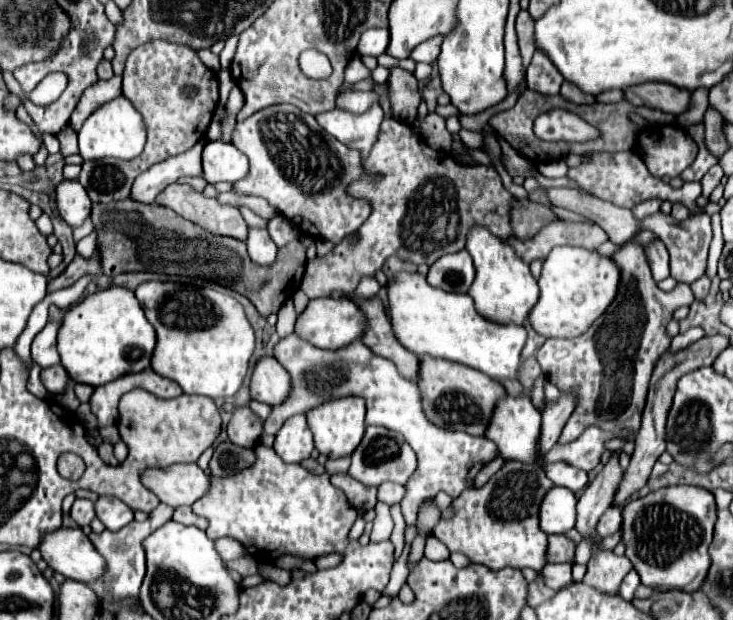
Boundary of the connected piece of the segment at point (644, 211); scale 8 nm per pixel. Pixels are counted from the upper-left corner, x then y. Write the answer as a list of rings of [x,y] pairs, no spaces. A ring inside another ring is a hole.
[[[659,198],[645,200],[645,202],[641,202],[641,204],[637,204],[637,206],[633,208],[633,214],[635,214],[637,218],[645,218],[645,216],[649,216],[649,214],[653,214],[653,212],[659,212],[661,204],[663,204],[663,200],[659,200]]]

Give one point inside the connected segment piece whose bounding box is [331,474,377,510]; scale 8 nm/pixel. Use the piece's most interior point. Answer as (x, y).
(363, 498)

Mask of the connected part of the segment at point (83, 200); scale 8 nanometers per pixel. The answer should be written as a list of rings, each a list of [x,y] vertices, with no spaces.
[[[61,180],[55,186],[55,202],[61,218],[69,226],[81,226],[91,214],[91,200],[77,180]]]

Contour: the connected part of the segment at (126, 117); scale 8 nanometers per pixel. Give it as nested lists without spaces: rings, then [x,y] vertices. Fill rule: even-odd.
[[[123,94],[101,104],[95,112],[91,112],[91,116],[83,122],[79,130],[79,152],[83,160],[97,160],[107,156],[131,160],[143,152],[145,142],[147,142],[147,130],[145,130],[143,116],[135,110],[131,100],[125,98]]]

